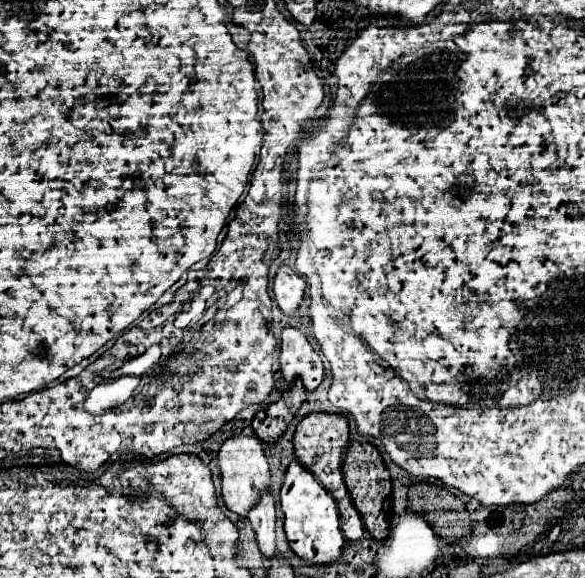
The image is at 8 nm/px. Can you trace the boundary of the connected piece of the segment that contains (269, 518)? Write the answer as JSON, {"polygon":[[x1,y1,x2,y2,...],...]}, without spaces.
{"polygon":[[260,493,260,501,248,511,248,519,256,531,258,537,258,547,266,557,276,555,276,543,274,543,274,523,276,523,276,513,274,513,274,499,272,493]]}

